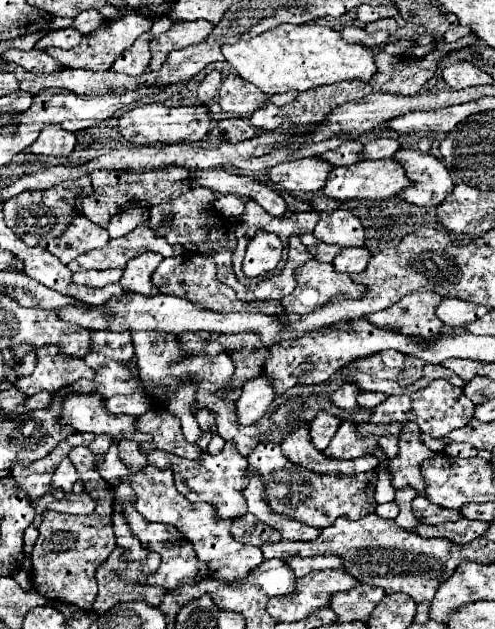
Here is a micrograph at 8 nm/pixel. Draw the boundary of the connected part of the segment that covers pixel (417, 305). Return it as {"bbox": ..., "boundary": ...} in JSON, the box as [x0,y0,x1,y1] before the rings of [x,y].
{"bbox":[365,291,443,337],"boundary":[[[415,291],[393,303],[389,309],[369,313],[365,319],[375,327],[389,327],[403,331],[405,335],[435,337],[443,329],[443,321],[437,317],[437,305],[442,297],[430,291]]]}

